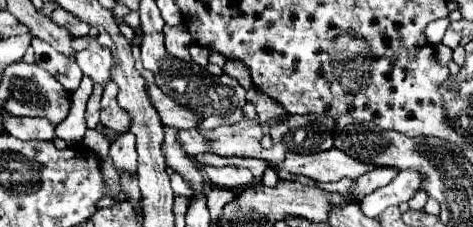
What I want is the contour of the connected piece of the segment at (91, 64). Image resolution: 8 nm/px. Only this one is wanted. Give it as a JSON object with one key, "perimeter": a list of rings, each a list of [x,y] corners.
{"perimeter":[[[91,39],[89,45],[81,51],[73,51],[73,59],[83,69],[85,75],[89,75],[95,83],[101,83],[101,85],[111,81],[111,71],[115,69],[115,63],[117,63],[115,55],[111,55],[107,47],[99,45],[97,39]]]}

